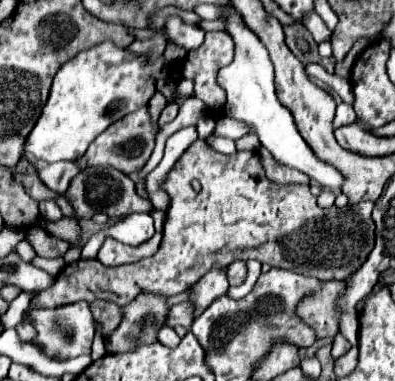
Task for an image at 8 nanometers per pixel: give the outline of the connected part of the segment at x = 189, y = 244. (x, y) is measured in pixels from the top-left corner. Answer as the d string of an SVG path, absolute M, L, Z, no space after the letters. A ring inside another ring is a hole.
M202 138L194 140L186 148L186 152L176 160L174 168L166 176L162 190L170 196L170 208L164 222L164 236L160 248L154 256L138 260L134 264L124 264L116 268L104 268L98 260L78 260L68 264L54 280L54 284L42 290L24 312L24 322L30 322L30 308L58 308L62 304L108 300L112 302L112 294L122 298L124 304L130 304L142 292L162 292L162 296L176 296L196 284L206 272L214 268L228 268L236 260L258 260L262 264L270 264L272 268L282 268L290 272L298 272L300 276L310 276L318 280L346 280L352 272L356 272L368 258L374 248L374 220L372 208L374 202L360 202L356 206L344 208L320 208L316 204L316 196L312 196L308 186L290 184L282 186L268 180L262 158L256 150L250 152L234 152L220 154L206 146ZM198 180L202 184L200 192L194 192L190 182Z

